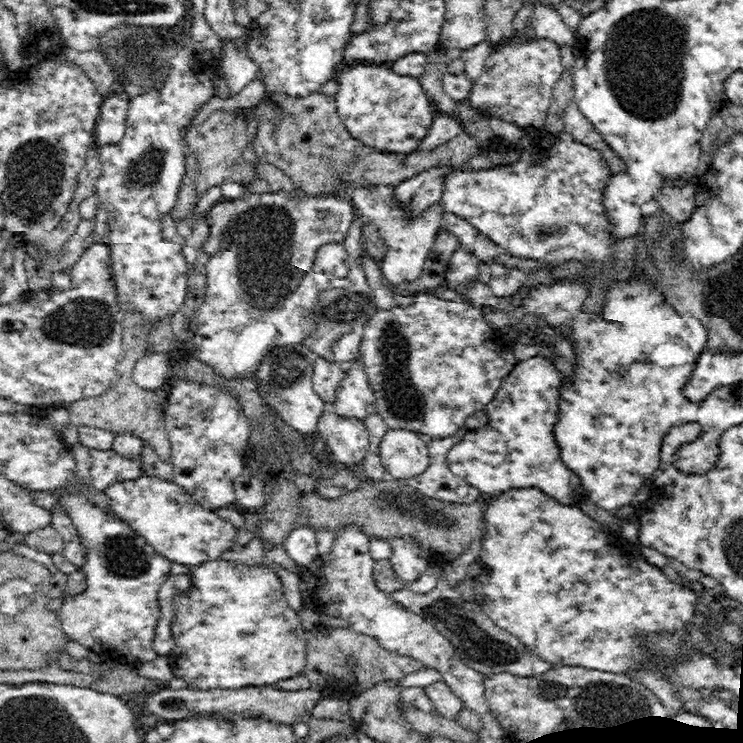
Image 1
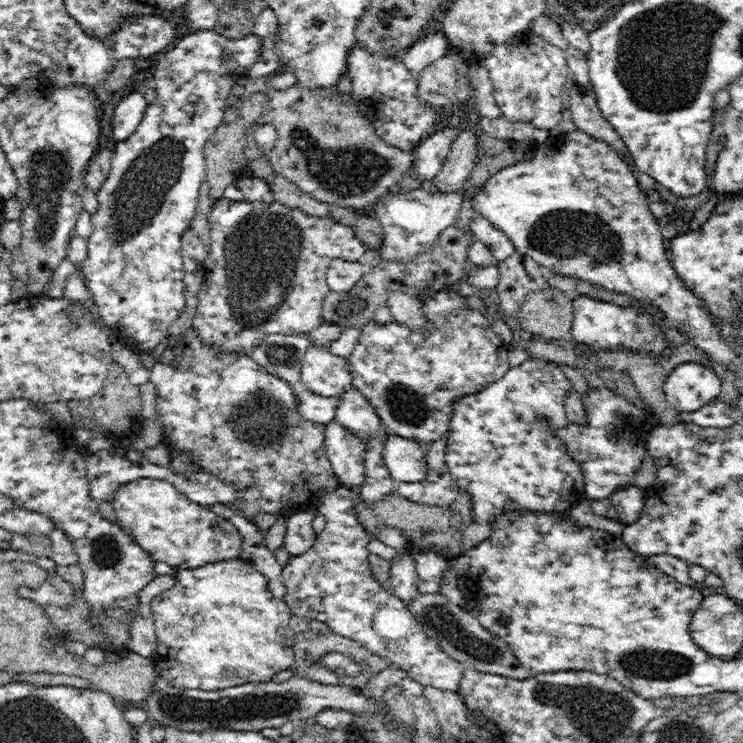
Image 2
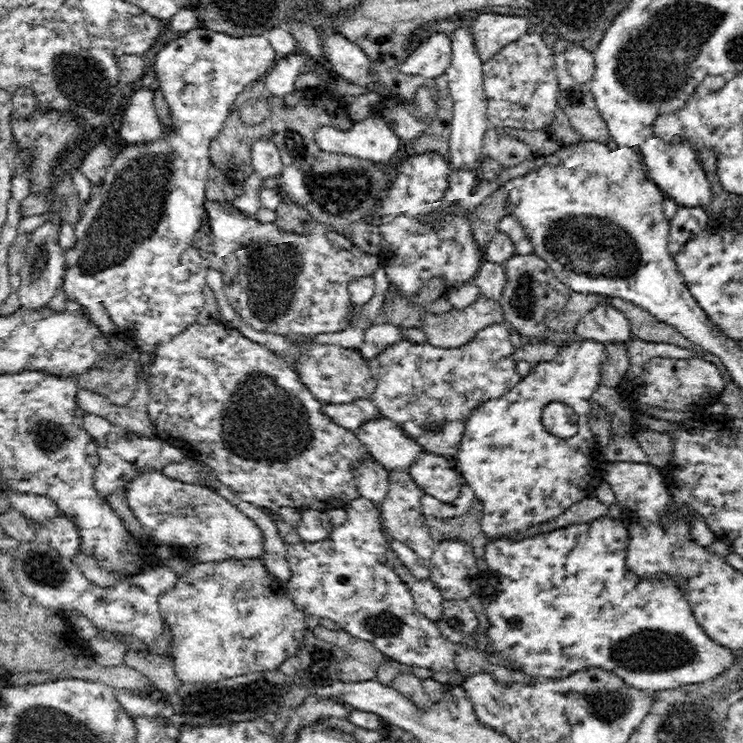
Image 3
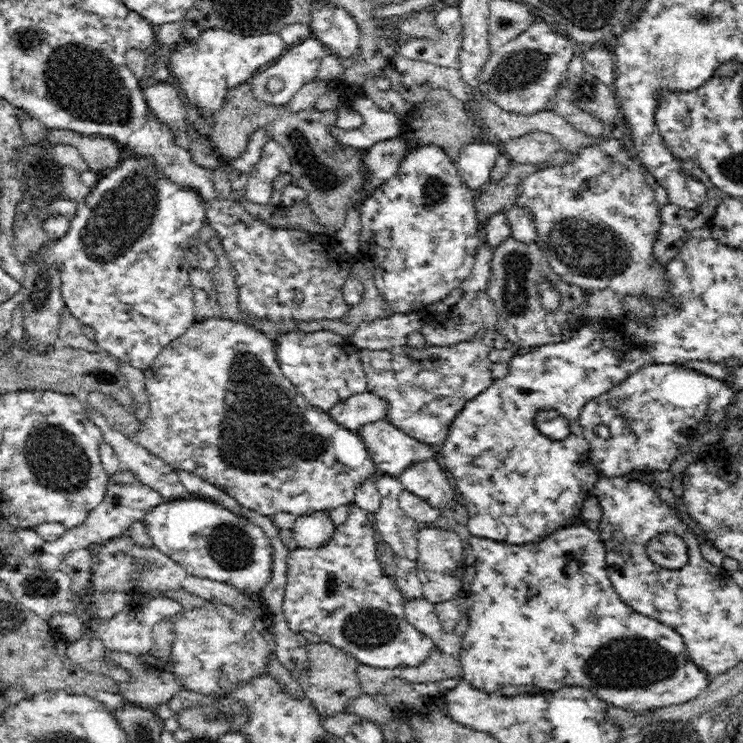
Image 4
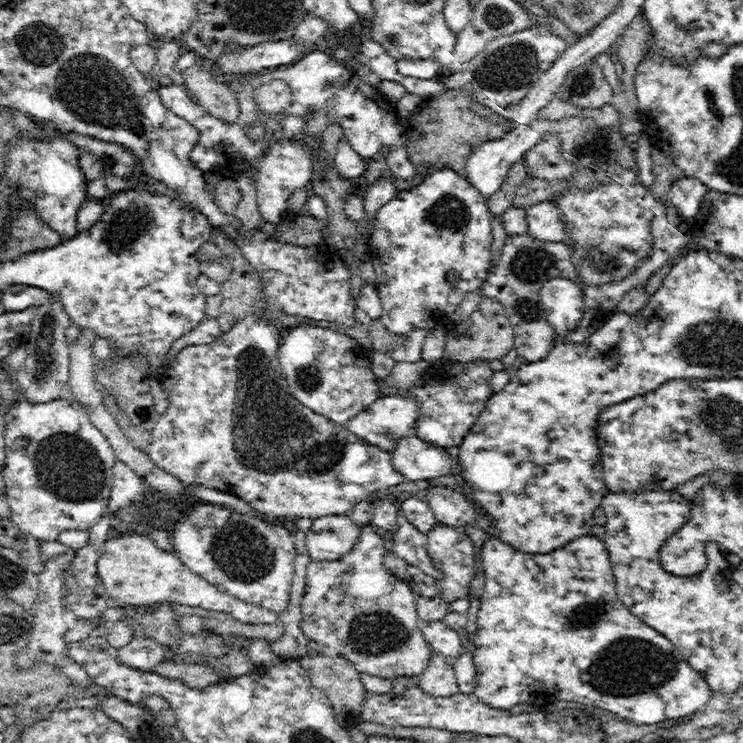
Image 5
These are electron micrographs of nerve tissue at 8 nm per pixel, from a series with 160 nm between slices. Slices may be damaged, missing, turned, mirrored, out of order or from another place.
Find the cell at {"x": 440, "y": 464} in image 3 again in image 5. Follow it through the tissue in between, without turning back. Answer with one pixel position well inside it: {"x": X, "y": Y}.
{"x": 450, "y": 506}

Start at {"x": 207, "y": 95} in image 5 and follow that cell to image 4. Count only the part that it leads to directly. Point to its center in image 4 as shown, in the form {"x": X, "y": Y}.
{"x": 334, "y": 177}

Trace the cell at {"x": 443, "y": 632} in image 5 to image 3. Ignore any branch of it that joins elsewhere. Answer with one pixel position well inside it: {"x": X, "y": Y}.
{"x": 429, "y": 601}

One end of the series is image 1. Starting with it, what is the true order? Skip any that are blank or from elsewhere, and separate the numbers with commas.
1, 2, 3, 4, 5

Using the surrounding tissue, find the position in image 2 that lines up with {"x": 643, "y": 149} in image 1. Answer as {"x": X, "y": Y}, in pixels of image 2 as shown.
{"x": 652, "y": 150}

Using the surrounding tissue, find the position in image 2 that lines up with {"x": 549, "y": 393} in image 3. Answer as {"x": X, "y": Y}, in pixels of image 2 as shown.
{"x": 537, "y": 393}

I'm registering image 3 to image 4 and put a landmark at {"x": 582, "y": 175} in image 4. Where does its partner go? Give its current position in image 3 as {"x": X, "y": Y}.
{"x": 590, "y": 177}

